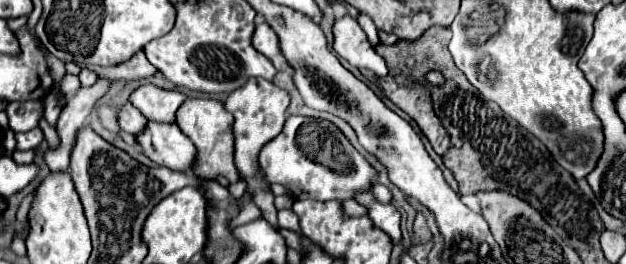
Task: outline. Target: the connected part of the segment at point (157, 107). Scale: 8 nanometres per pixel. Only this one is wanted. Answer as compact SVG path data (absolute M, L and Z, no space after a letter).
M146 86L136 88L130 94L130 102L148 118L148 120L158 120L158 122L174 122L178 106L186 100L186 96L178 90L162 90L160 88L160 100L154 98L154 92L150 94L144 90Z

